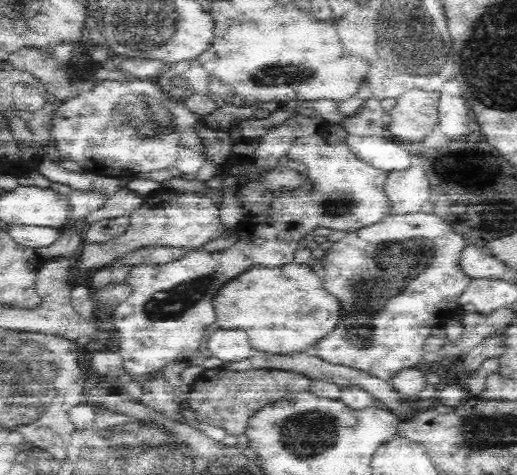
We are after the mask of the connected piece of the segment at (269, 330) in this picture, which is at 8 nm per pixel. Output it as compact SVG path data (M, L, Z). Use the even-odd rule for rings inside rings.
M294 262L275 267L252 265L244 269L227 280L224 286L220 285L215 290L214 296L211 296L211 307L216 315L215 322L218 329L246 330L252 348L270 352L270 354L298 352L306 348L306 344L312 344L314 340L318 340L318 336L332 332L340 320L338 319L338 302L334 295L326 292L320 274L316 273L310 265Z

